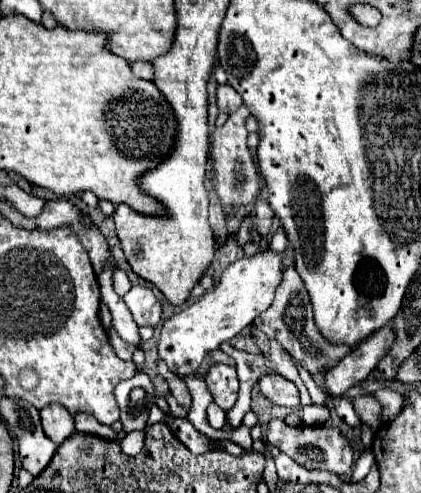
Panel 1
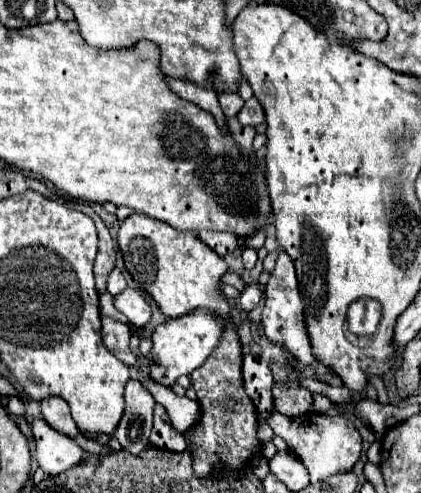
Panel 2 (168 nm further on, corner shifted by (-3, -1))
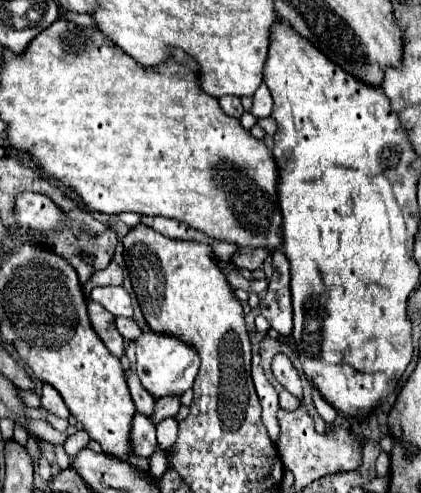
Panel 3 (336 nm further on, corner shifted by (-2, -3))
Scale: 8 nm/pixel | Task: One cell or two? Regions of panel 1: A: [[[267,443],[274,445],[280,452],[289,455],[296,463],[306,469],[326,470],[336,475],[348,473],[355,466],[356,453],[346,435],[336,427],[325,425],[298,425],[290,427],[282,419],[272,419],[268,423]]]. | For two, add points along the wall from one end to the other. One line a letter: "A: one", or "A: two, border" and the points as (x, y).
A: one

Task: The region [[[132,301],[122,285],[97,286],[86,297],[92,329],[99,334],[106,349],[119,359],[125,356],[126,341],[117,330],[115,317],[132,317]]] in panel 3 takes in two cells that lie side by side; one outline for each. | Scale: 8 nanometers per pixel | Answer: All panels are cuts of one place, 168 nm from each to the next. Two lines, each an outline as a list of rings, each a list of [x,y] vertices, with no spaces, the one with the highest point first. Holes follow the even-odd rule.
[[[122,285],[97,286],[88,297],[106,308],[114,317],[130,318],[133,316],[133,300]]]
[[[86,297],[88,319],[90,319],[90,325],[97,334],[99,334],[100,340],[104,342],[106,349],[110,350],[110,353],[117,358],[123,358],[125,356],[126,341],[123,336],[120,335],[120,331],[117,330],[115,324],[115,317],[111,312],[108,312],[102,305],[97,304],[89,297]]]

